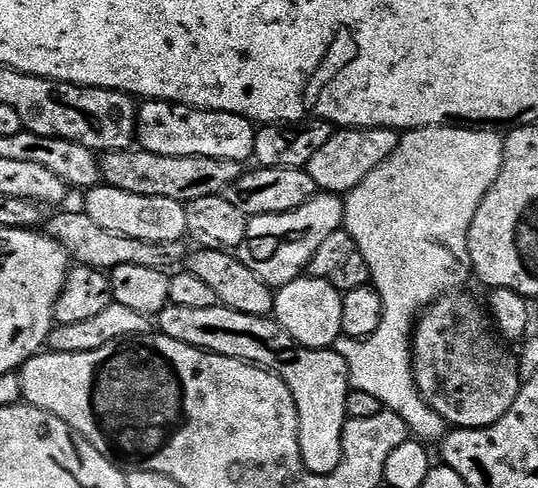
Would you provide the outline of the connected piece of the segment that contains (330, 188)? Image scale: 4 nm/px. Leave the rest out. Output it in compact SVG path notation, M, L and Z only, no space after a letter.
M349 127L333 130L330 141L310 157L307 170L314 177L317 188L324 193L347 193L359 183L366 181L382 161L394 153L400 144L401 132L393 131L391 127Z

